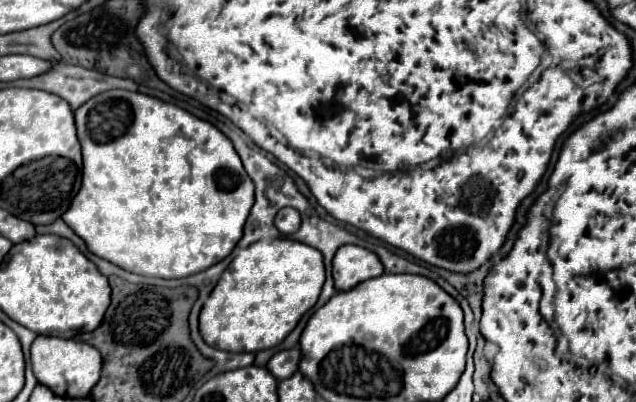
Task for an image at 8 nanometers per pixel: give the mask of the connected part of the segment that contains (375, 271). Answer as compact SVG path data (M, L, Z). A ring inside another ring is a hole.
M341 246L333 258L335 290L351 290L357 284L381 276L383 264L377 254L361 246Z

